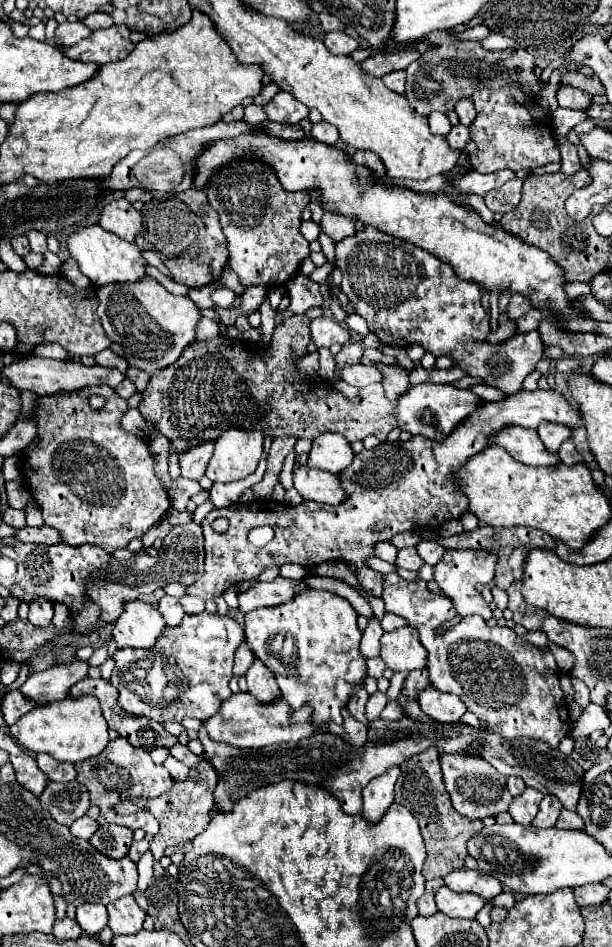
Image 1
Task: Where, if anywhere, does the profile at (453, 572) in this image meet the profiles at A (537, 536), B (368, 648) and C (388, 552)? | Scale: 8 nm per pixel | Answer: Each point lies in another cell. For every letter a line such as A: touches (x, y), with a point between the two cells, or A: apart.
A: touches (480, 549)
B: apart
C: apart

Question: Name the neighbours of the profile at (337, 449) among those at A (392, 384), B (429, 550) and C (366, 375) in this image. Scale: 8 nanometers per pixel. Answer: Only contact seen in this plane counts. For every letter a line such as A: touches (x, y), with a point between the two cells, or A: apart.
A: apart
B: apart
C: apart

